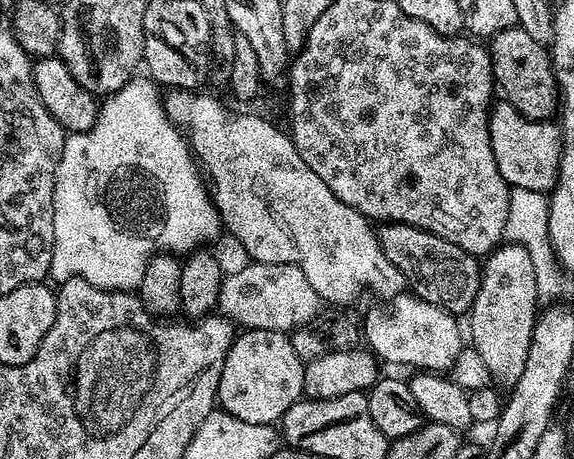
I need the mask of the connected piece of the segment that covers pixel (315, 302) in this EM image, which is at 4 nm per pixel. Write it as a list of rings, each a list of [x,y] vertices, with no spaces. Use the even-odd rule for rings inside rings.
[[[245,262],[238,272],[233,272],[224,277],[219,290],[217,308],[220,315],[232,320],[234,325],[248,330],[258,328],[259,330],[275,330],[276,332],[292,333],[294,328],[308,326],[314,318],[322,311],[323,301],[317,291],[303,278],[303,270],[298,264],[259,264],[256,262]]]

